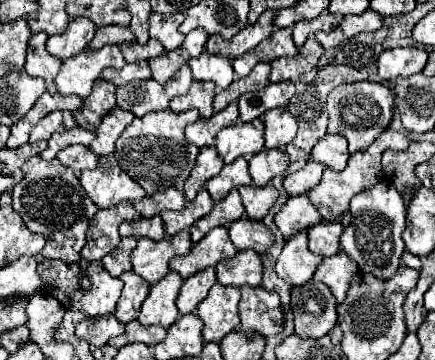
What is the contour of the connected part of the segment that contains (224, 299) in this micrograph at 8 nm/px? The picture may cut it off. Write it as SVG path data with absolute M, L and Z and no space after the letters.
M215 284L203 304L197 306L197 316L203 320L203 340L219 342L225 334L239 326L239 288Z

